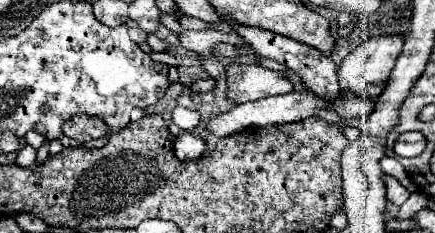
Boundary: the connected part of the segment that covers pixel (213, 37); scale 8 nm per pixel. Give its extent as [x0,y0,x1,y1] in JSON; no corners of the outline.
[182,30,246,56]

